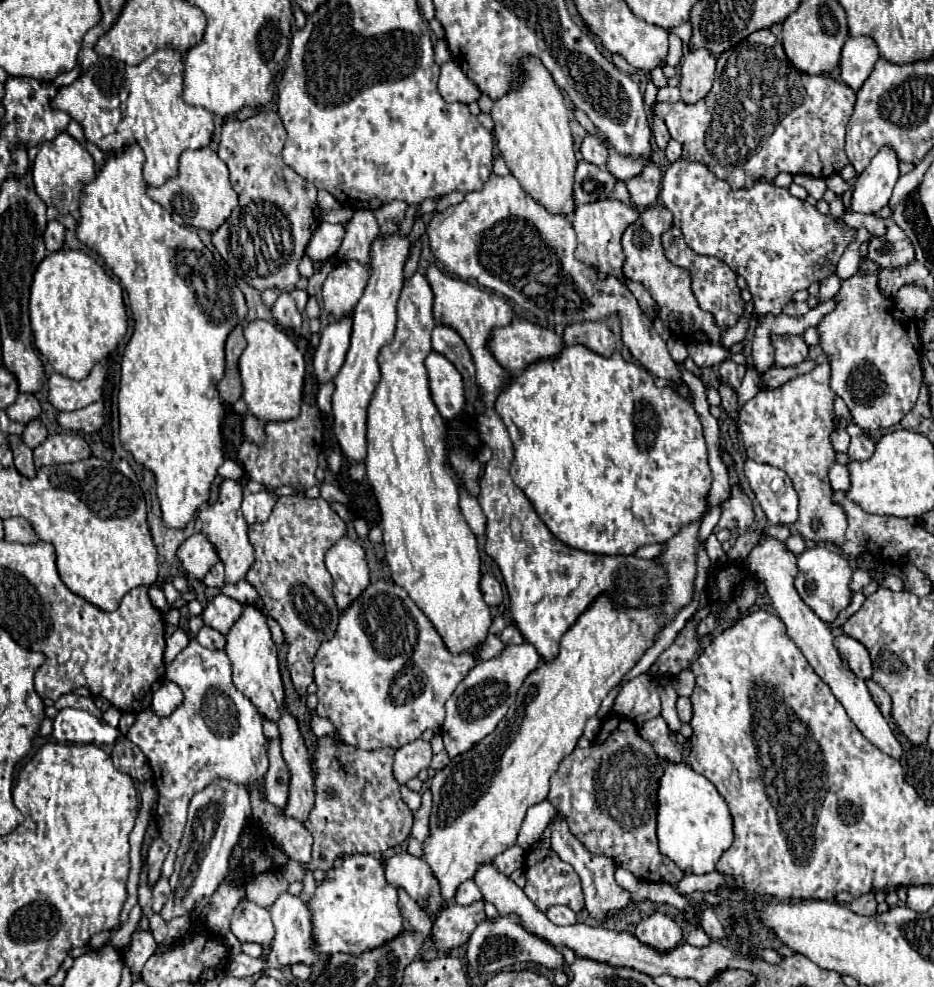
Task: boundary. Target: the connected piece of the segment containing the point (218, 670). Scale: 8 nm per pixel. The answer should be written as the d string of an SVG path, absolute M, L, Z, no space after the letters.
M190 639L166 667L166 679L180 685L184 693L182 705L168 717L156 717L148 709L140 711L126 737L140 747L154 771L154 785L158 789L154 819L162 839L170 847L162 867L162 877L168 879L172 875L192 795L216 777L226 777L246 787L254 781L262 785L262 777L268 769L268 741L262 733L262 715L232 683L232 665L224 651L206 649L196 639Z

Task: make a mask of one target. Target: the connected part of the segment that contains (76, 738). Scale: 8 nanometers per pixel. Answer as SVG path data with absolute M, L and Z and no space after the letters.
M62 709L54 717L52 735L60 743L96 743L110 745L120 737L120 731L82 709Z

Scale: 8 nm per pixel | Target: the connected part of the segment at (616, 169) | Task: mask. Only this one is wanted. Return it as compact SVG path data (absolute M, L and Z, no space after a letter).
M604 141L606 149L608 149L608 161L606 161L606 169L620 181L628 181L636 175L642 173L642 169L646 165L652 163L650 157L628 157L628 155L622 155L622 153L616 153L616 149Z

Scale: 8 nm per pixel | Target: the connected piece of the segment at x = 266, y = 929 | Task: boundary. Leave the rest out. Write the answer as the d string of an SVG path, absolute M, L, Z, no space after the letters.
M244 897L234 909L230 929L242 943L252 941L252 943L268 945L274 937L274 925L270 919L270 911L260 907L248 897Z

